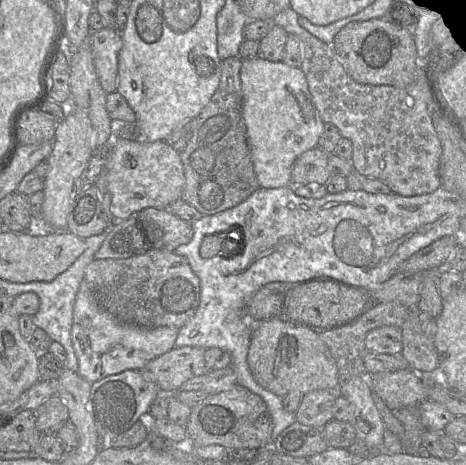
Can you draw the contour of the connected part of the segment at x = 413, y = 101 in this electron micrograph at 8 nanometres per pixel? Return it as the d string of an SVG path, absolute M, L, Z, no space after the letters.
M291 8L278 13L272 23L282 27L288 34L298 37L302 43L302 66L313 104L324 123L335 125L342 137L353 143L352 164L362 175L377 178L384 182L392 192L402 196L413 196L430 193L441 186L439 175L441 141L435 130L433 120L428 111L428 104L434 102L441 112L441 93L437 88L438 75L432 61L425 60L423 68L418 69L415 81L407 87L397 88L391 85L368 85L352 79L345 71L334 50L333 44L326 44L298 22L299 15Z

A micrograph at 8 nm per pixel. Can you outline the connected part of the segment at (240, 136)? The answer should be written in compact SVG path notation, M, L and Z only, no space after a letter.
M239 56L229 57L221 63L219 86L205 108L192 119L192 138L180 153L186 179L181 200L193 206L203 216L214 215L239 205L260 187L242 116L242 59Z

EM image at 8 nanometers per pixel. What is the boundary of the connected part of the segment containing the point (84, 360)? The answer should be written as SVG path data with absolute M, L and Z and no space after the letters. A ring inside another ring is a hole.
M83 280L76 295L71 331L78 358L78 374L91 384L125 370L143 370L153 359L175 347L179 329L159 327L147 329L125 324L102 309L88 283Z

